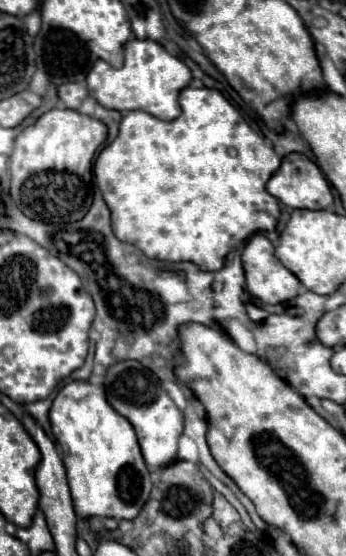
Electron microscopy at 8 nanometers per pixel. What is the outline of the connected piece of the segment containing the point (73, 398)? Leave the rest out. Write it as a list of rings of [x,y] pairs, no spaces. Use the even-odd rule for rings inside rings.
[[[89,382],[65,384],[59,390],[57,398],[53,400],[49,418],[53,424],[53,434],[55,434],[59,452],[63,456],[63,462],[67,468],[67,482],[69,482],[75,514],[81,518],[99,516],[99,518],[115,518],[115,520],[133,520],[145,506],[153,484],[151,484],[145,460],[141,456],[133,426],[129,424],[127,418],[117,414],[107,404],[103,386],[101,384],[93,386]]]

